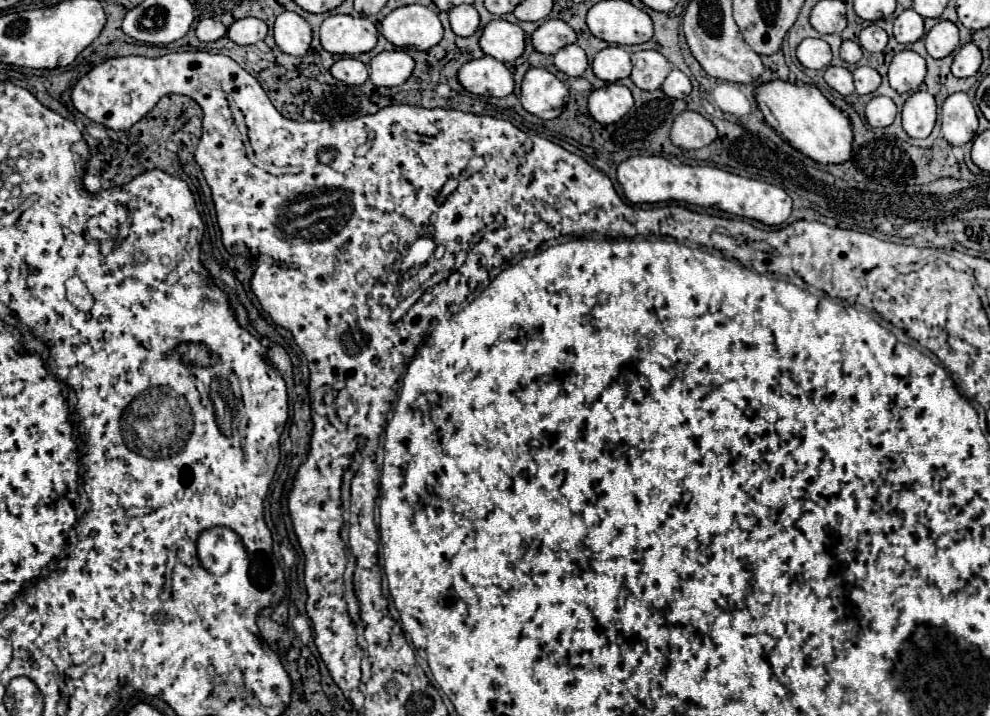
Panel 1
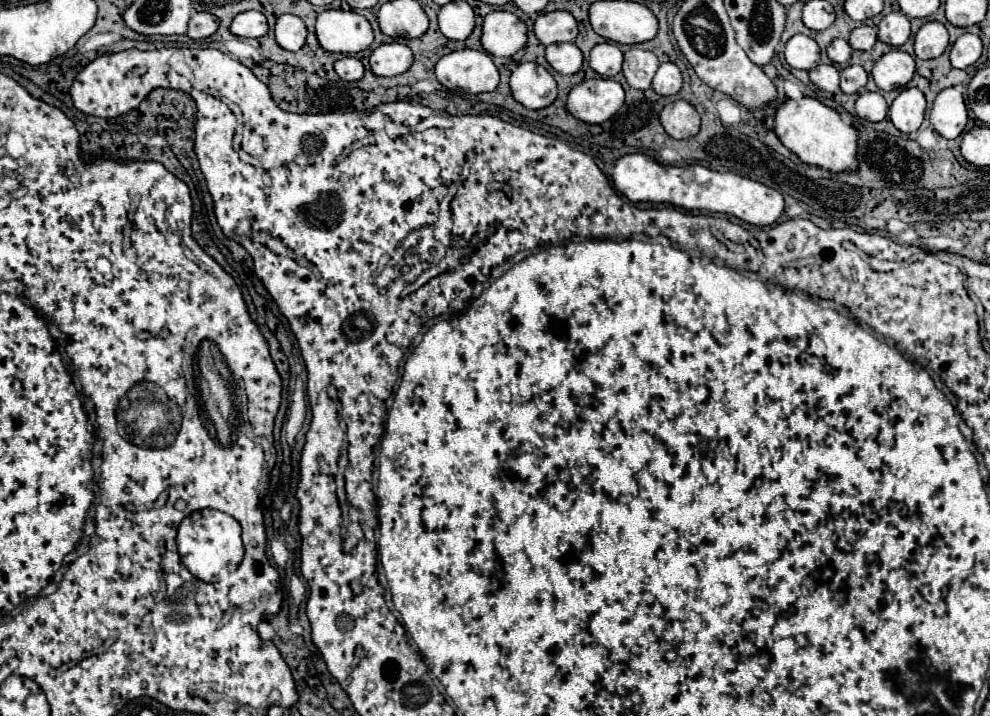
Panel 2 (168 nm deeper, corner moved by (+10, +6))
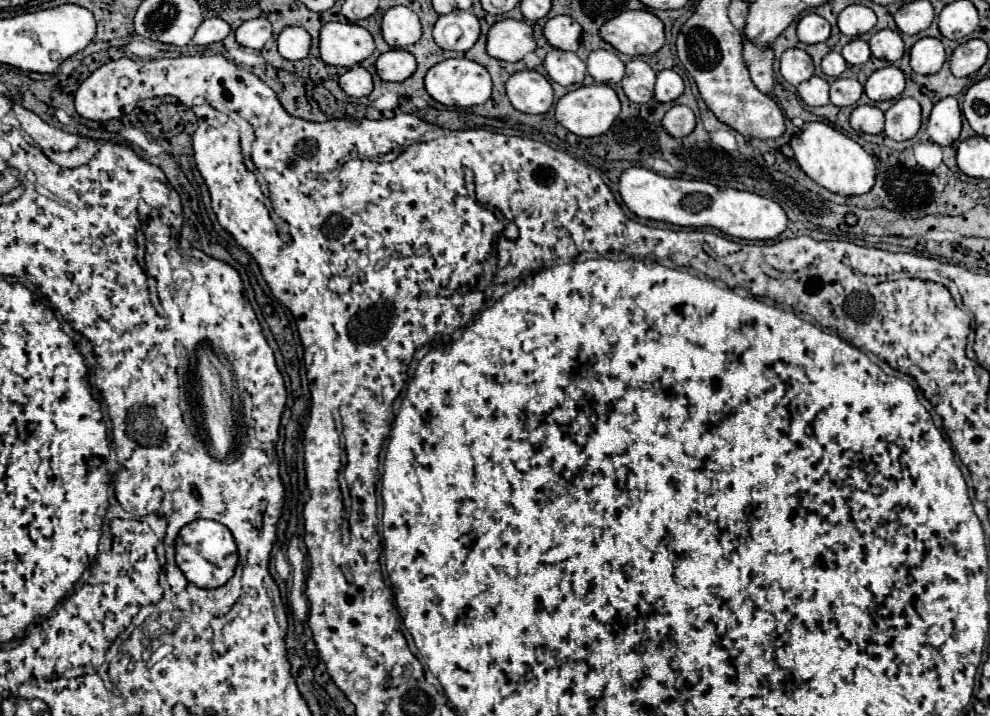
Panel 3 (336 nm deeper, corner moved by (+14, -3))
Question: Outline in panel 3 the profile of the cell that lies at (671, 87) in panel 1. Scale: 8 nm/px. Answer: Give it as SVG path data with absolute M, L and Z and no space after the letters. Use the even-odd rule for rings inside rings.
M663 70L657 74L655 84L655 100L657 102L675 102L683 94L683 80L673 70Z

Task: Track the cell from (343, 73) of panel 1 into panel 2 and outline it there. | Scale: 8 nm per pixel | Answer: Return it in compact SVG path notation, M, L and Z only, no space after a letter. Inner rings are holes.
M343 57L335 63L335 73L343 79L343 81L359 81L365 75L365 67L359 59L355 57Z

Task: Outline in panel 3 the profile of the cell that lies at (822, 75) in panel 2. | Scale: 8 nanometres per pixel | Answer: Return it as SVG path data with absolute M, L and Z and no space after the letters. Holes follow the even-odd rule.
M811 76L809 80L797 86L799 96L809 106L825 106L829 104L829 82L819 76Z

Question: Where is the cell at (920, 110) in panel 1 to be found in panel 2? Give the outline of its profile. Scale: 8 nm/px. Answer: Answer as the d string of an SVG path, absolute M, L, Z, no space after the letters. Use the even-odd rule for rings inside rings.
M909 87L897 95L897 99L889 107L891 123L903 131L917 131L925 117L925 95L917 87Z

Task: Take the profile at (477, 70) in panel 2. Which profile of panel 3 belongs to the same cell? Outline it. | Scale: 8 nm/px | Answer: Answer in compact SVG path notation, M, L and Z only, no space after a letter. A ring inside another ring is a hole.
M449 58L433 66L425 76L425 88L445 106L475 106L491 96L489 72L467 58Z

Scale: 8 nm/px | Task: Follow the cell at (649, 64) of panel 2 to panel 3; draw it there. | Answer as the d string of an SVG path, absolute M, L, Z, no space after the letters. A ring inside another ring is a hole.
M631 60L625 64L625 76L621 80L621 88L631 102L643 104L653 98L655 72L643 60Z

